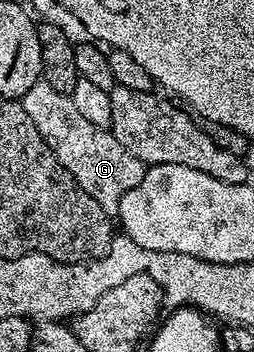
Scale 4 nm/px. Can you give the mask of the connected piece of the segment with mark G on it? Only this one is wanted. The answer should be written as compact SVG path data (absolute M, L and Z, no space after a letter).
M41 81L26 92L22 102L30 121L34 121L34 129L42 133L54 157L58 157L61 165L72 174L76 184L90 193L90 197L102 205L105 213L119 216L122 197L126 197L126 193L130 193L130 189L142 181L146 164L134 157L134 153L122 149L111 130L90 125L86 117L81 117L71 95L58 93L58 89L50 89L50 85Z

